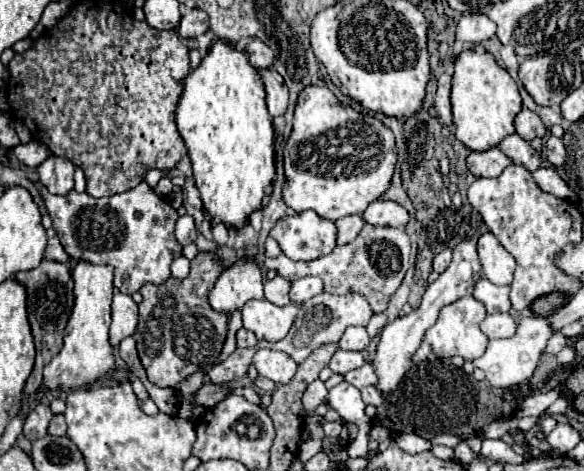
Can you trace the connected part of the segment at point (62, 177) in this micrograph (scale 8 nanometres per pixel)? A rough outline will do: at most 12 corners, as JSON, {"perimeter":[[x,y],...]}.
{"perimeter":[[48,156],[38,168],[50,194],[74,188],[74,164]]}

